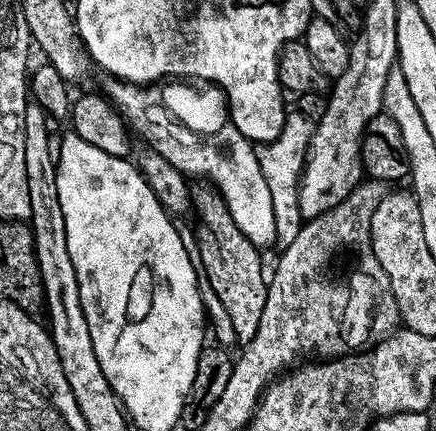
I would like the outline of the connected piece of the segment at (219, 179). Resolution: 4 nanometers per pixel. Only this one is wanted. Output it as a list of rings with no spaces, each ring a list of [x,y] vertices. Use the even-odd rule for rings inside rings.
[[[109,76],[104,80],[101,91],[118,109],[131,131],[134,134],[136,132],[149,149],[164,156],[164,160],[168,160],[168,164],[172,164],[172,168],[182,174],[195,174],[198,180],[209,180],[228,206],[228,212],[232,212],[236,228],[240,228],[240,232],[244,232],[244,236],[248,236],[254,246],[265,248],[275,245],[276,218],[272,216],[272,194],[268,192],[264,172],[260,172],[255,143],[243,136],[233,124],[220,128],[214,135],[198,135],[186,128],[164,106],[159,89]]]

